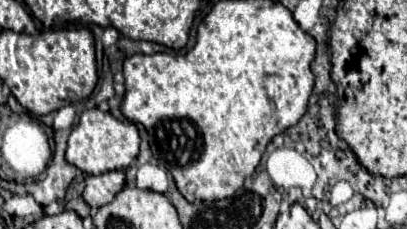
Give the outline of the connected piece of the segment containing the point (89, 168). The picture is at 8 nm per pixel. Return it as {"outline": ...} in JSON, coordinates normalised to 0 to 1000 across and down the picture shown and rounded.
{"outline":[[[209,476],[194,511],[194,537],[179,555],[165,620],[165,703],[199,738],[214,764],[243,764],[278,738],[317,729],[342,668],[342,563],[332,537],[302,537],[283,520],[273,493],[253,493],[248,476]]]}

